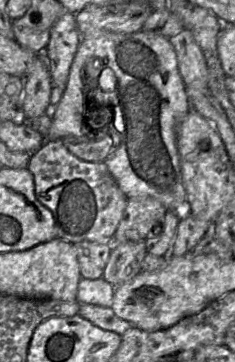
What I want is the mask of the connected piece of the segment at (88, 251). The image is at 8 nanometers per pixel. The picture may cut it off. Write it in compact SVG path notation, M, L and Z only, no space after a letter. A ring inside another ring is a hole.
M80 241L74 245L82 278L98 279L103 276L113 246L111 243Z

